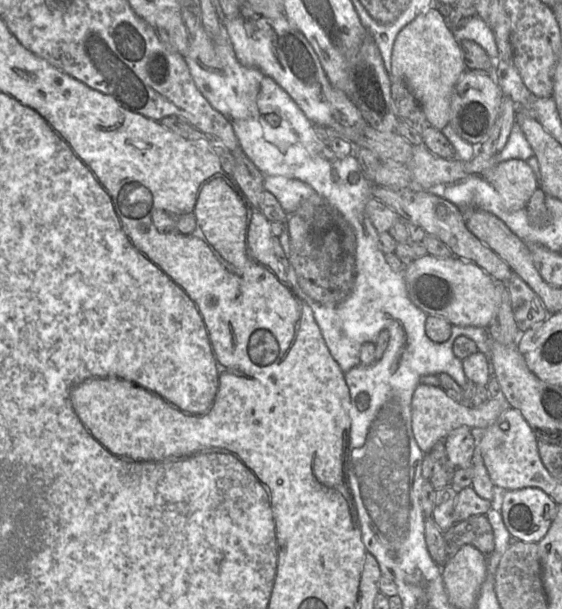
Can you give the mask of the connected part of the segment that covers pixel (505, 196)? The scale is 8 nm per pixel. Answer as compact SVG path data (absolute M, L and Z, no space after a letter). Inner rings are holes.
M524 160L503 161L482 177L497 190L507 212L525 208L530 197L539 187L533 170Z

